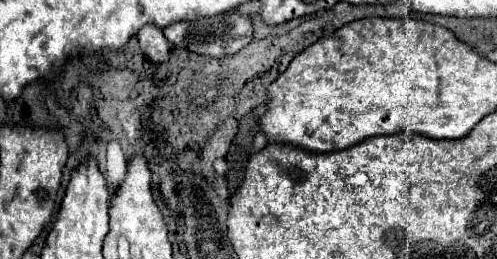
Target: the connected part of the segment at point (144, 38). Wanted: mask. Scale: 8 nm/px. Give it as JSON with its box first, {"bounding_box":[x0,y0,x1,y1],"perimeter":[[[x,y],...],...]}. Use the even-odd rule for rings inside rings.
{"bounding_box":[136,24,170,62],"perimeter":[[[146,24],[144,28],[140,28],[140,32],[136,34],[142,52],[152,60],[152,62],[166,62],[168,54],[170,54],[170,44],[166,40],[166,36],[162,34],[162,30],[158,30],[154,24]]]}

